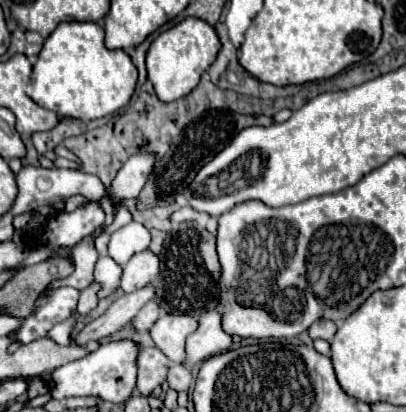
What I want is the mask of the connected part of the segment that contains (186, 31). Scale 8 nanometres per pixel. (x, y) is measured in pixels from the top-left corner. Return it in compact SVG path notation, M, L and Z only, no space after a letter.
M186 18L172 28L160 32L152 40L146 54L148 80L154 84L156 96L162 102L174 102L190 94L198 86L200 76L210 68L212 60L216 60L216 52L220 52L220 38L216 36L214 26L204 24L204 20Z

